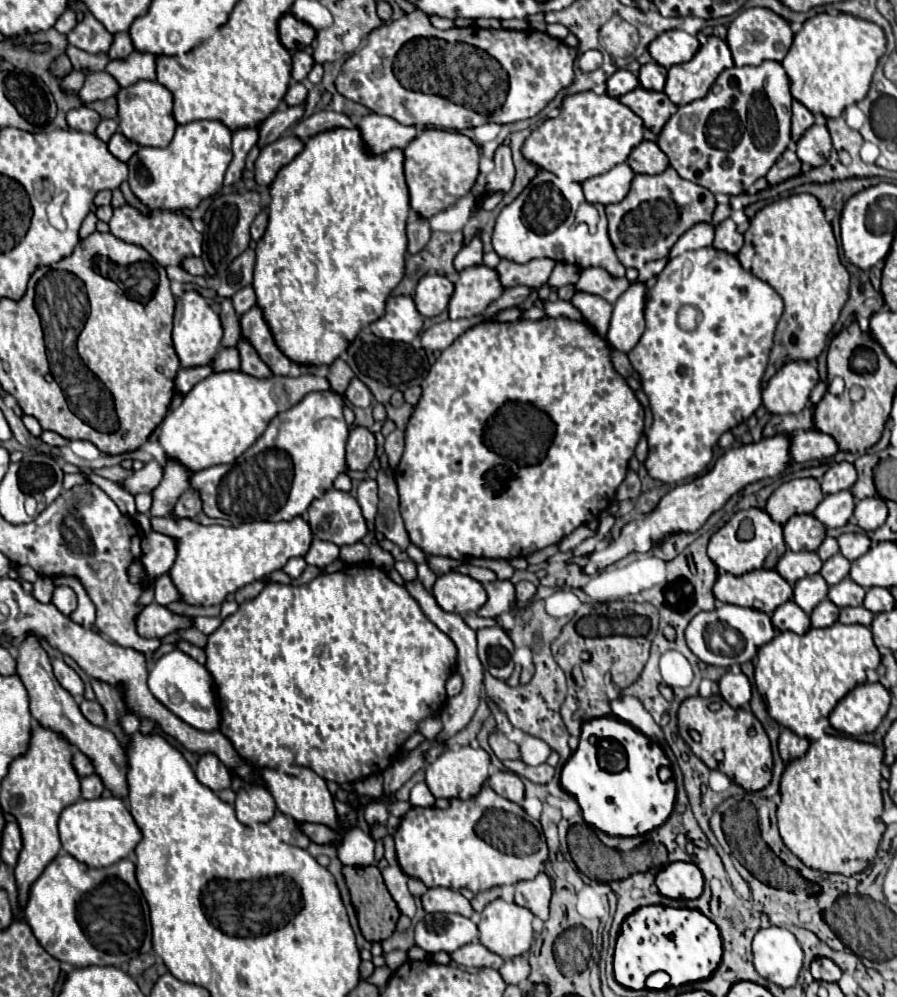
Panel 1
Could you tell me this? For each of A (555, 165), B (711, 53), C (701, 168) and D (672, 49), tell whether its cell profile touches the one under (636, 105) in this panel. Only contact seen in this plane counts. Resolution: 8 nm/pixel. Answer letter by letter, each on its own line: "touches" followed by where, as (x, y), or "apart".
A: touches (632, 111)
B: touches (669, 99)
C: touches (668, 119)
D: apart

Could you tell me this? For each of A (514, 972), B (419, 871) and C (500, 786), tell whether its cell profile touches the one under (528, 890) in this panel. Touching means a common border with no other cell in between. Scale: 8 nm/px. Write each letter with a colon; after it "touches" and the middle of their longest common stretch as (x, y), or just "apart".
A: apart
B: touches (529, 878)
C: apart

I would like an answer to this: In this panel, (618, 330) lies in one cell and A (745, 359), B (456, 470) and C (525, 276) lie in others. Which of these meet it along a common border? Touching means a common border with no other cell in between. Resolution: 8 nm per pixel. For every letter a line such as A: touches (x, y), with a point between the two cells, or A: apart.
A: touches (644, 322)
B: touches (606, 341)
C: apart

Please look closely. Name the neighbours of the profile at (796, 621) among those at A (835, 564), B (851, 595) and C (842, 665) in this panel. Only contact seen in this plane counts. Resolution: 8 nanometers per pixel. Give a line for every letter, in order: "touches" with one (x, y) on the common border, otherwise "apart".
A: apart
B: apart
C: touches (795, 632)

